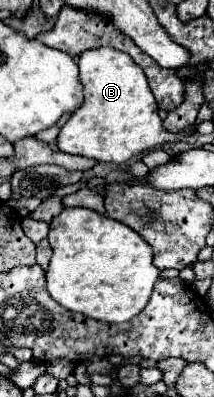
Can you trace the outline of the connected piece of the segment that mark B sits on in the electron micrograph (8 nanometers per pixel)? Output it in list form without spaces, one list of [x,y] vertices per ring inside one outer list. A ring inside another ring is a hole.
[[[99,47],[79,55],[79,79],[83,85],[83,103],[71,113],[61,127],[57,147],[63,153],[91,157],[99,163],[125,163],[127,159],[161,147],[163,143],[187,137],[195,127],[183,133],[167,133],[163,129],[155,97],[141,67],[127,55],[113,47]]]

